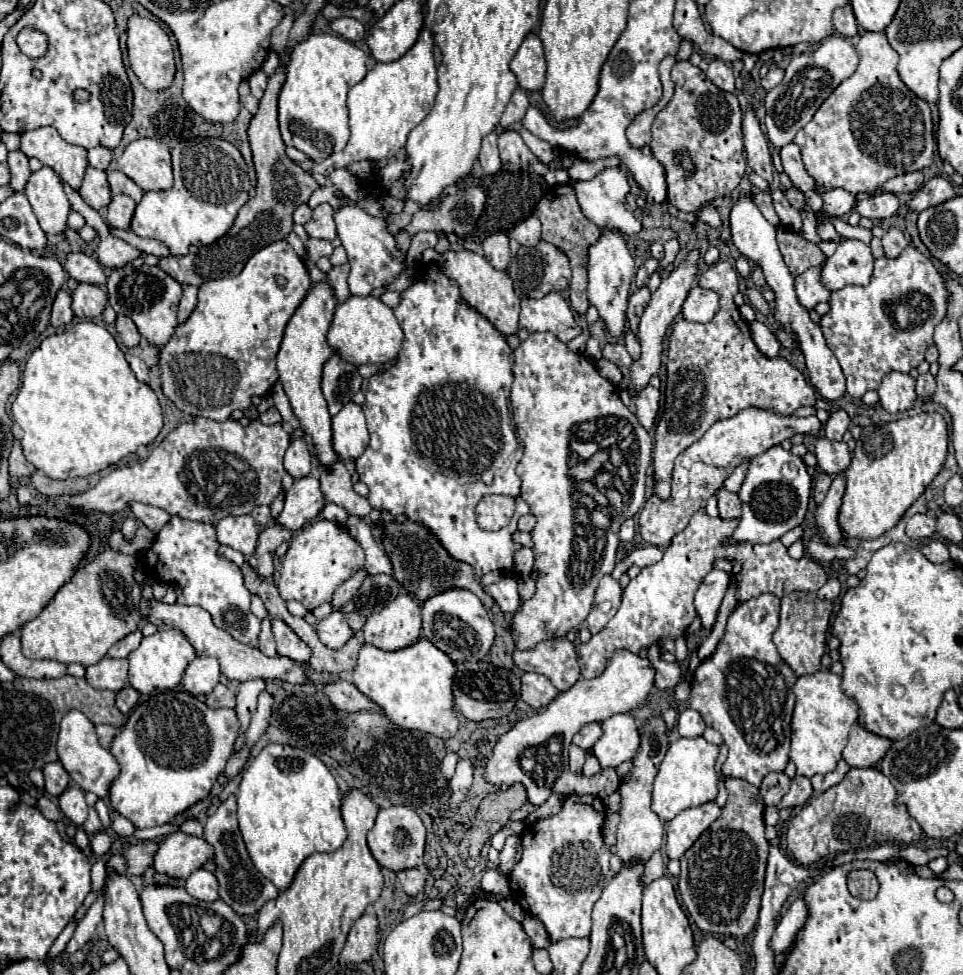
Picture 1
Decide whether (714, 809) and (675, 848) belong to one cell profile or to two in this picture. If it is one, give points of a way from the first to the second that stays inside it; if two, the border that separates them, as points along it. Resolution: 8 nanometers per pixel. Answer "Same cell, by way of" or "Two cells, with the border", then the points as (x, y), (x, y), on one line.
Same cell, by way of (698, 827), (684, 833)

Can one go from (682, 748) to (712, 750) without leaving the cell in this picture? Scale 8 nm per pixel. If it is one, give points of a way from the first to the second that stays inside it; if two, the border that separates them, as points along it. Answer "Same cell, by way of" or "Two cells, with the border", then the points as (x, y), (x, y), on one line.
Same cell, by way of (690, 756), (706, 757)

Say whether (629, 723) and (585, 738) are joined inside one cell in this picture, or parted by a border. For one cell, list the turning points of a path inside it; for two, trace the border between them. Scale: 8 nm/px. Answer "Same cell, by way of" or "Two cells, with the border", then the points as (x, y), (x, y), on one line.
Two cells, with the border (591, 753), (593, 745), (597, 742), (597, 739), (599, 739), (599, 737), (601, 737), (602, 735), (601, 724)

